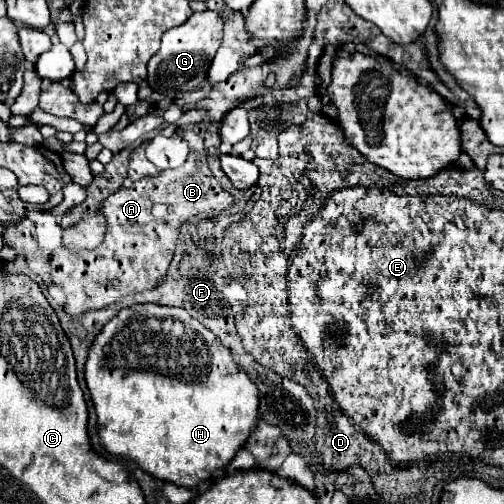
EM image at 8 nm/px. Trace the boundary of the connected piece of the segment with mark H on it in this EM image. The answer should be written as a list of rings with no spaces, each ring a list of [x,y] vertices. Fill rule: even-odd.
[[[138,303],[138,305],[130,305],[130,307],[120,309],[116,313],[116,317],[112,317],[102,327],[102,331],[96,335],[94,343],[90,345],[86,367],[84,367],[84,377],[86,377],[90,399],[94,403],[94,411],[96,411],[96,417],[98,417],[100,445],[112,457],[134,461],[140,469],[144,469],[152,477],[156,477],[160,481],[168,481],[168,483],[180,485],[180,487],[188,487],[188,489],[198,487],[202,481],[210,479],[214,469],[226,467],[230,463],[230,459],[234,457],[234,453],[246,443],[246,439],[250,437],[250,433],[252,433],[252,429],[256,425],[256,419],[258,419],[256,385],[238,367],[238,363],[232,359],[230,351],[226,353],[226,347],[218,341],[218,337],[210,329],[206,329],[198,319],[194,319],[192,315],[188,315],[180,307],[166,307],[166,305],[154,305],[154,303]]]

